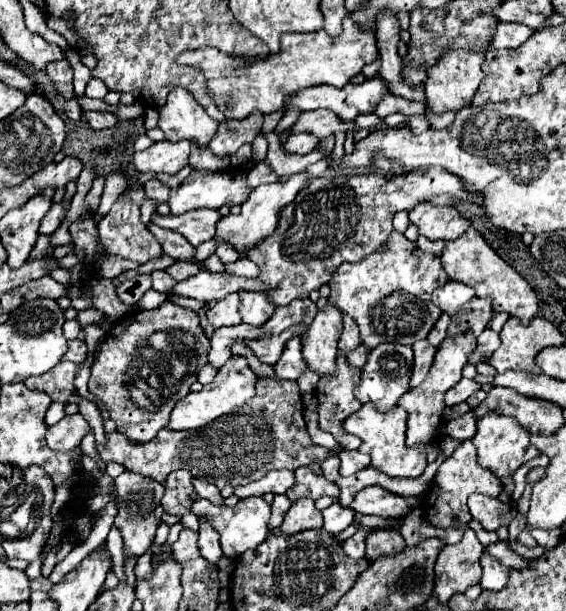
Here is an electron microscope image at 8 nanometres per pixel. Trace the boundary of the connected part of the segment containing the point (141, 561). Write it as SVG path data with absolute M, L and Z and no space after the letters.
M151 548L138 558L137 566L135 566L136 580L150 578L153 574L153 564L151 558Z

